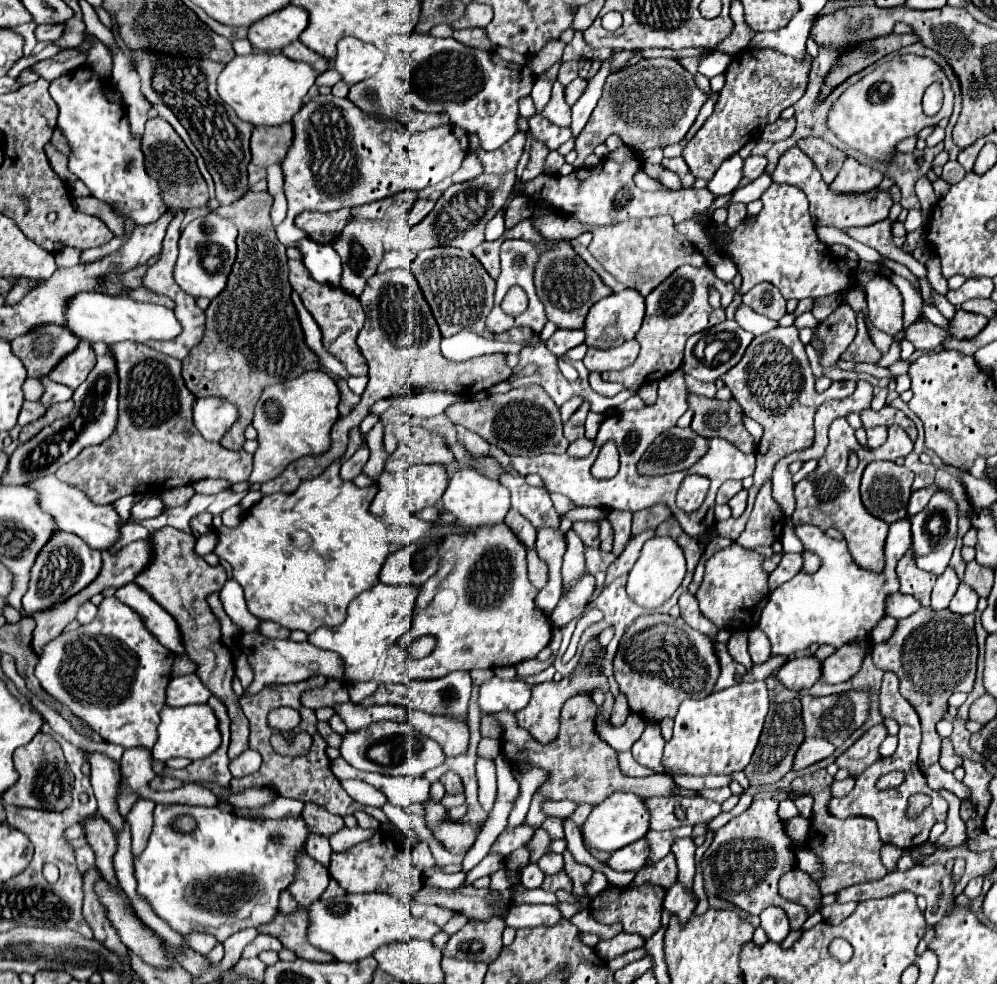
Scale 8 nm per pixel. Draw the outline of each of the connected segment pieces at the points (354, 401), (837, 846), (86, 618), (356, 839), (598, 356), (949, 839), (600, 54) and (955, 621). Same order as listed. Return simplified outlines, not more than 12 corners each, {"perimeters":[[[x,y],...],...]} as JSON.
{"perimeters":[[[345,378],[339,389],[339,416],[345,417],[360,402],[361,397],[349,389]],[[799,776],[815,800],[805,846],[823,862],[821,894],[879,880],[877,824],[839,820],[827,804],[833,776]],[[85,602],[79,608],[79,624],[89,624],[97,614],[97,606]],[[344,827],[329,838],[334,852],[342,852],[371,838],[379,829]],[[637,340],[611,350],[589,348],[589,372],[623,370],[639,354]],[[949,792],[939,794],[949,802],[947,830],[939,836],[939,848],[959,846],[965,822],[959,818],[961,800]],[[575,31],[567,44],[562,61],[604,61],[613,50],[592,49],[583,40],[583,34]],[[921,608],[873,646],[921,718],[919,768],[940,757],[935,724],[971,692],[975,616]]]}

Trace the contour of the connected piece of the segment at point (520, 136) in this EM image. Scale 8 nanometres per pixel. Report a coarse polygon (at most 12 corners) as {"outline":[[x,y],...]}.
{"outline":[[517,132],[497,150],[483,150],[469,134],[469,152],[485,174],[515,172],[527,140]]}

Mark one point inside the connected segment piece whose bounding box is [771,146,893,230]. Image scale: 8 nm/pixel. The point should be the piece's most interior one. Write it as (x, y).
(827, 208)

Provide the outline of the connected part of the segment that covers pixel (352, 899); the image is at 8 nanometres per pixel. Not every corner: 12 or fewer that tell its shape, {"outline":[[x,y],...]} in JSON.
{"outline":[[343,894],[307,908],[307,940],[341,962],[431,940],[409,902]]}

